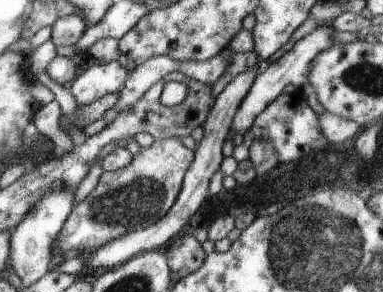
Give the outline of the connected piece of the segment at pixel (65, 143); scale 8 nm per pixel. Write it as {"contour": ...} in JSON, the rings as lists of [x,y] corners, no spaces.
{"contour":[[[53,100],[46,105],[36,105],[32,115],[30,130],[34,130],[38,135],[47,137],[59,154],[69,153],[74,146],[70,135],[63,133],[57,125],[57,117],[61,115],[61,110],[57,101]]]}

